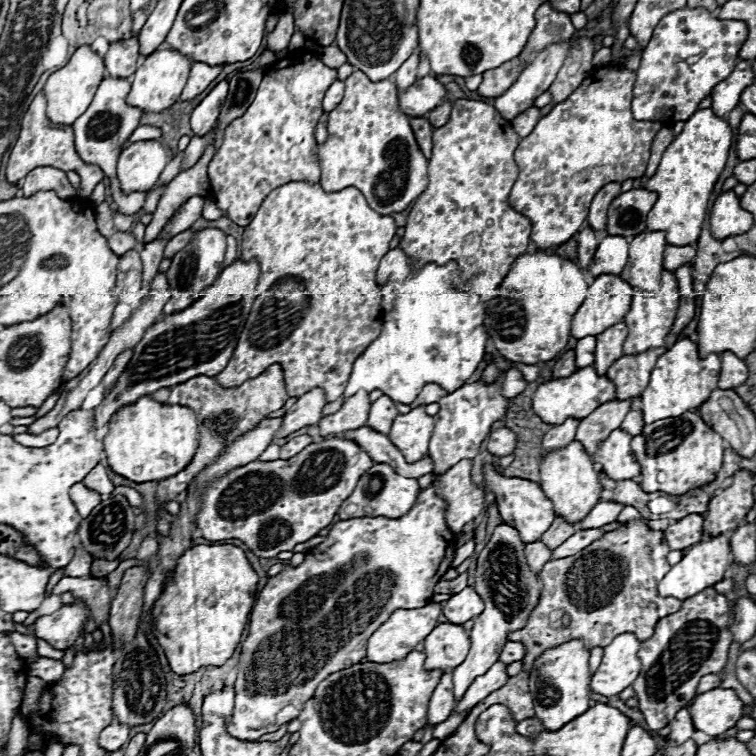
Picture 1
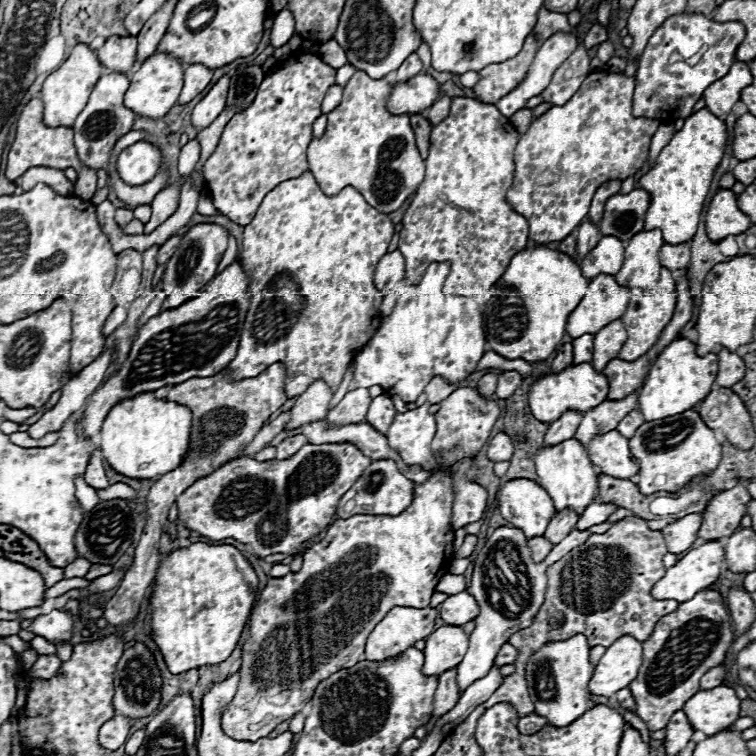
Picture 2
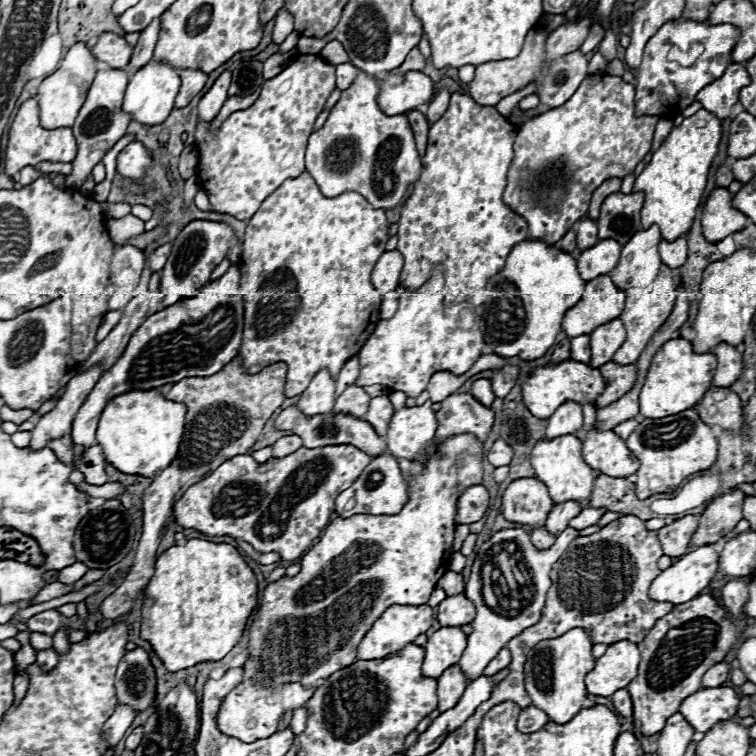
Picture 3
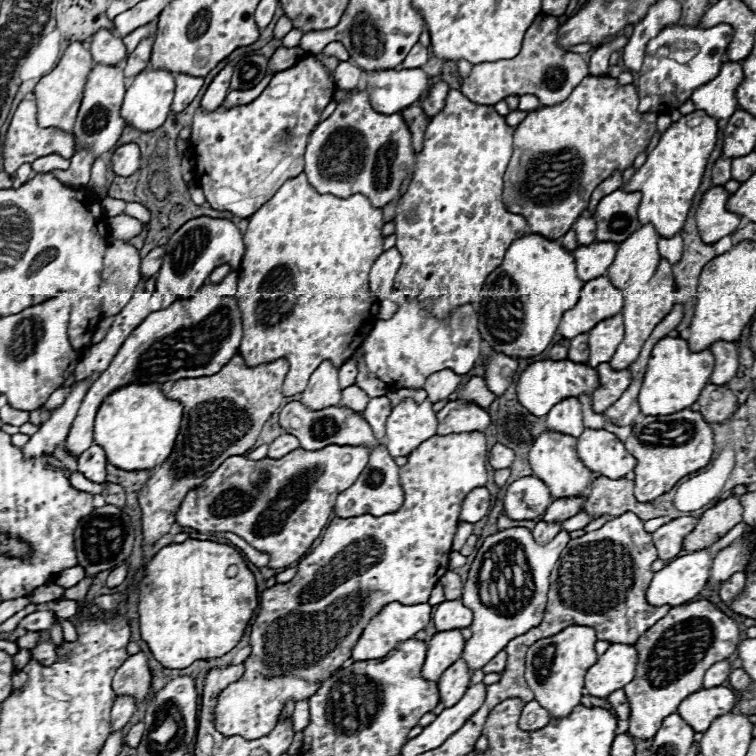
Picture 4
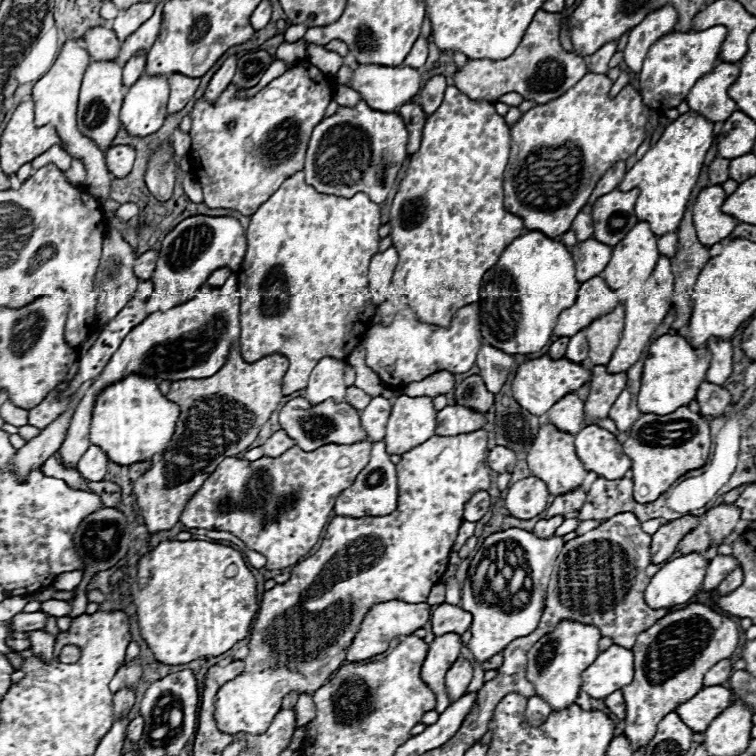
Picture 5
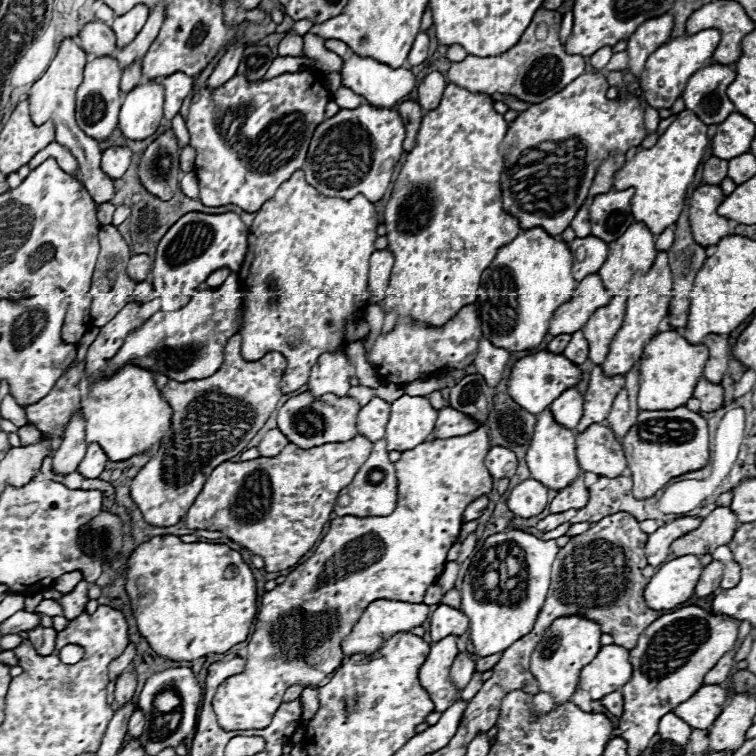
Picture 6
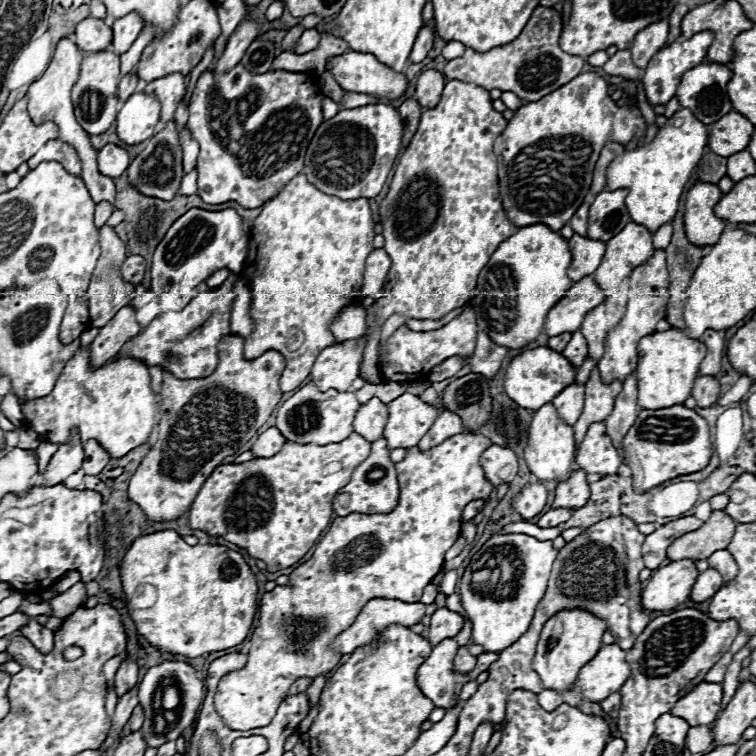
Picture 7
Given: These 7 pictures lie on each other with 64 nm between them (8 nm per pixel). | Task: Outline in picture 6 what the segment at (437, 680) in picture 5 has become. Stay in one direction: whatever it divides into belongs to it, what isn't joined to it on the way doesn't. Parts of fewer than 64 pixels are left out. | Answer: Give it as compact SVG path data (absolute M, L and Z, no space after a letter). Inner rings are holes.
M446 636L440 642L430 644L430 654L420 668L420 682L434 700L436 712L444 712L458 700L456 688L448 680L448 670L458 654L456 636Z

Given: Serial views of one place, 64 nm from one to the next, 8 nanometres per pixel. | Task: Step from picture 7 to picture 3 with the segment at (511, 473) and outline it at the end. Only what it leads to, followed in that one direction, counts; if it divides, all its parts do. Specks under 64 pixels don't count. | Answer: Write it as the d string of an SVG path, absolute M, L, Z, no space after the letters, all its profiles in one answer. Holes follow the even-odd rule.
M498 438L488 452L488 462L492 466L506 466L506 464L510 464L512 454L514 454L514 450L502 438Z

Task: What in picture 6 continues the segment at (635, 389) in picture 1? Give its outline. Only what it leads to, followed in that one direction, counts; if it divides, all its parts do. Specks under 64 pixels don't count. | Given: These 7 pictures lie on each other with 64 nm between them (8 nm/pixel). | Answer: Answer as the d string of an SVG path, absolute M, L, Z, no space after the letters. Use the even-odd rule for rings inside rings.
M594 366L590 372L590 384L584 396L584 416L576 426L578 432L584 432L590 424L602 422L608 418L616 394L624 388L624 376L604 376L602 366Z

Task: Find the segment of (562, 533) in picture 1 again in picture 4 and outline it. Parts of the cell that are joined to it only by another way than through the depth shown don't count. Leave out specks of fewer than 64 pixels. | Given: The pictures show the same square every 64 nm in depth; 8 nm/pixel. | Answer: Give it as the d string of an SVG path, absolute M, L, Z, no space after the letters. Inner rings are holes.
M576 496L576 498L560 498L560 500L554 500L546 514L544 514L544 522L564 522L572 516L576 516L580 510L582 510L582 504L584 504L584 496Z

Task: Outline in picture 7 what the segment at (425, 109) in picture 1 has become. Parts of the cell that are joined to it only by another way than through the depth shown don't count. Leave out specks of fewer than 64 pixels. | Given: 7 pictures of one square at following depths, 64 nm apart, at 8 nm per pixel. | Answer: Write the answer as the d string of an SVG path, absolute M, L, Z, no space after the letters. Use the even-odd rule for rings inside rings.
M354 50L332 58L330 72L344 90L368 94L388 102L400 98L408 88L404 72L394 72L380 64L372 54Z

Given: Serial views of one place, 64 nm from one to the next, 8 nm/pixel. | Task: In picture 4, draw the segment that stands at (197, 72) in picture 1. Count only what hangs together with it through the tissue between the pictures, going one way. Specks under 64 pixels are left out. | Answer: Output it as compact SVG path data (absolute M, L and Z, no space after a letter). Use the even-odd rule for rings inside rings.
M176 74L176 92L174 92L174 102L172 102L172 112L184 110L194 96L200 92L204 84L202 76L190 76L190 74Z

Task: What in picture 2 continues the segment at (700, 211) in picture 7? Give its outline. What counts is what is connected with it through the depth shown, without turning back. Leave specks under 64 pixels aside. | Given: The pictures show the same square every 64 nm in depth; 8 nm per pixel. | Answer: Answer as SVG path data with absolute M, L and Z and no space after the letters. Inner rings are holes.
M720 190L706 212L706 232L708 236L718 242L730 234L740 234L740 230L748 230L752 220L738 208L736 194L732 190Z

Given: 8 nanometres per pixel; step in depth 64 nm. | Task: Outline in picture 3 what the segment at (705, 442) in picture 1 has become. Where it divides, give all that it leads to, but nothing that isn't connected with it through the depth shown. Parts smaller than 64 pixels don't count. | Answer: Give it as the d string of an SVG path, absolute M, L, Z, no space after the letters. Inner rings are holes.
M684 410L680 414L656 420L642 420L626 444L640 460L640 468L636 472L636 494L642 500L658 492L674 492L684 478L712 468L718 458L718 440L712 428L706 426L694 410Z

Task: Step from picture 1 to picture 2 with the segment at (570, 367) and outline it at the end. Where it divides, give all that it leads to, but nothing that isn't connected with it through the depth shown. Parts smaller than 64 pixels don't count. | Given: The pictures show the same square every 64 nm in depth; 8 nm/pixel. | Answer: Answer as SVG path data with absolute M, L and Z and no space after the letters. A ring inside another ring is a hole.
M564 344L562 350L556 354L556 358L552 362L552 372L558 374L558 372L566 370L568 366L572 366L572 344Z

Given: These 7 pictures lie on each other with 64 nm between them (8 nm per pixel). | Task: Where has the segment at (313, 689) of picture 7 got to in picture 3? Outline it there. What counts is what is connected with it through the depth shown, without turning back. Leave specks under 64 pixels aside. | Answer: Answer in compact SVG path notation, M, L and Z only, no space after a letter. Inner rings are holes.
M296 708L296 710L294 710L294 714L292 714L290 730L292 730L294 734L300 734L300 732L304 730L304 726L306 726L306 718L308 718L306 708Z

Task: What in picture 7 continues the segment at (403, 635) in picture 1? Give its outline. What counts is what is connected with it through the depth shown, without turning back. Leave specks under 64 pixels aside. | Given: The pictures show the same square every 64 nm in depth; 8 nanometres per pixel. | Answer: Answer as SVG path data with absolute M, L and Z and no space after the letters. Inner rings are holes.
M372 598L362 612L358 614L356 622L344 630L334 642L332 650L340 654L352 654L356 648L372 644L380 630L388 626L414 626L426 614L426 604L422 602L402 602L390 598Z

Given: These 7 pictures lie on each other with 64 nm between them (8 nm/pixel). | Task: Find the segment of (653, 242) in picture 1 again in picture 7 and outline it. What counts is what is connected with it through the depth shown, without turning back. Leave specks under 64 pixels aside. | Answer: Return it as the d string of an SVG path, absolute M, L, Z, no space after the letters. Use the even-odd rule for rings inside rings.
M630 222L620 234L606 242L606 254L602 264L592 274L602 290L614 290L632 274L636 266L642 266L652 258L652 232L640 224Z

